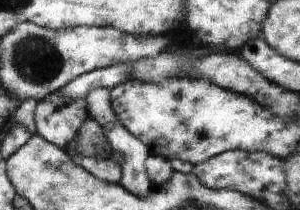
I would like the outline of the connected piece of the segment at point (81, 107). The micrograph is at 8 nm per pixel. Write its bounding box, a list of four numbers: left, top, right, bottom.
[35,93,89,150]

